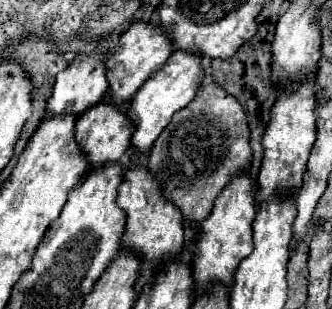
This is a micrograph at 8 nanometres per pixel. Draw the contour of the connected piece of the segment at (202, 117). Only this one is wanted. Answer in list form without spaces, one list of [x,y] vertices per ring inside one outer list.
[[[214,82],[200,86],[196,98],[172,116],[150,150],[148,168],[162,178],[164,196],[182,210],[184,218],[202,222],[212,212],[218,192],[222,192],[232,176],[246,170],[250,160],[250,130],[244,108]]]

